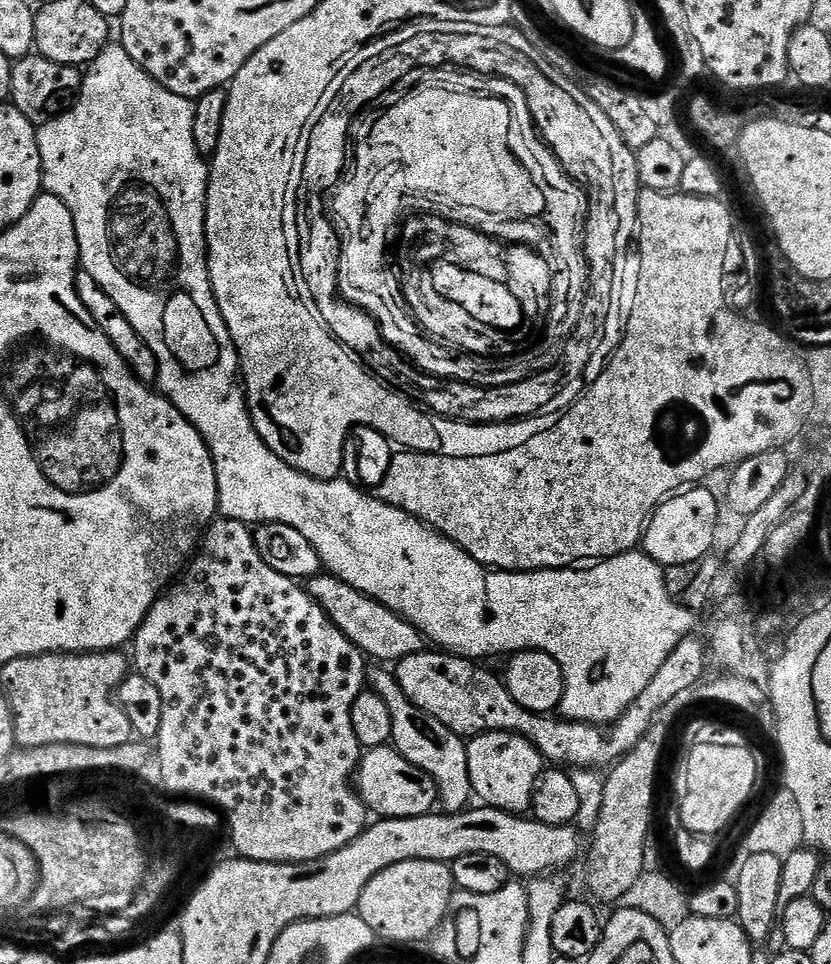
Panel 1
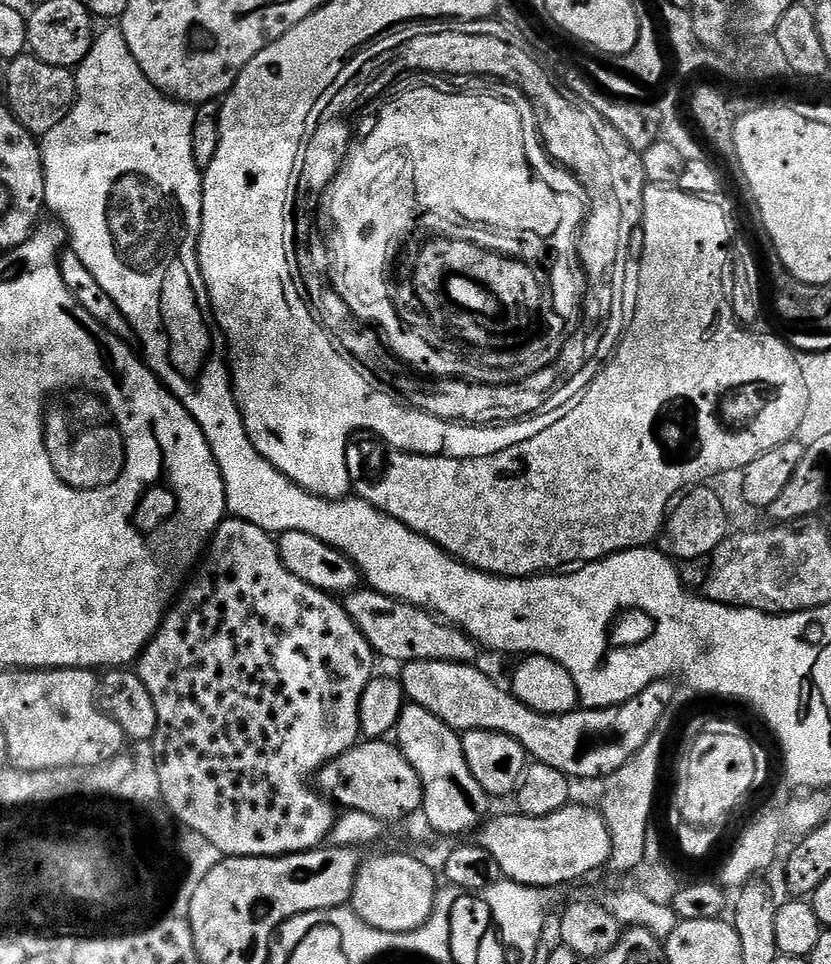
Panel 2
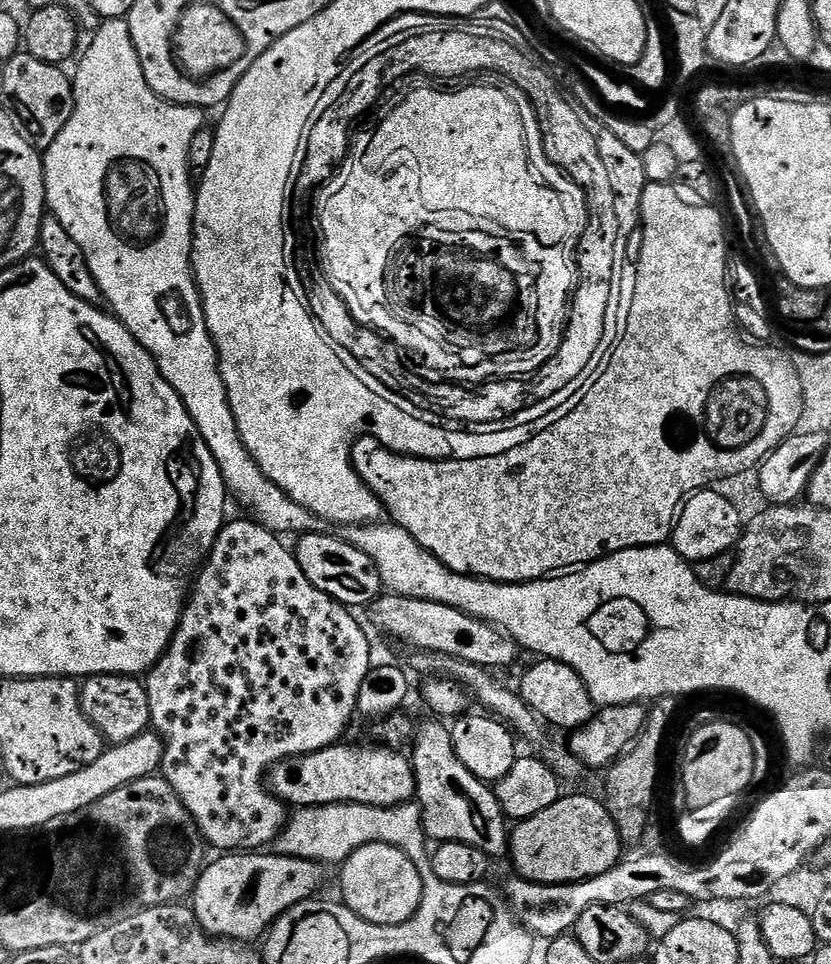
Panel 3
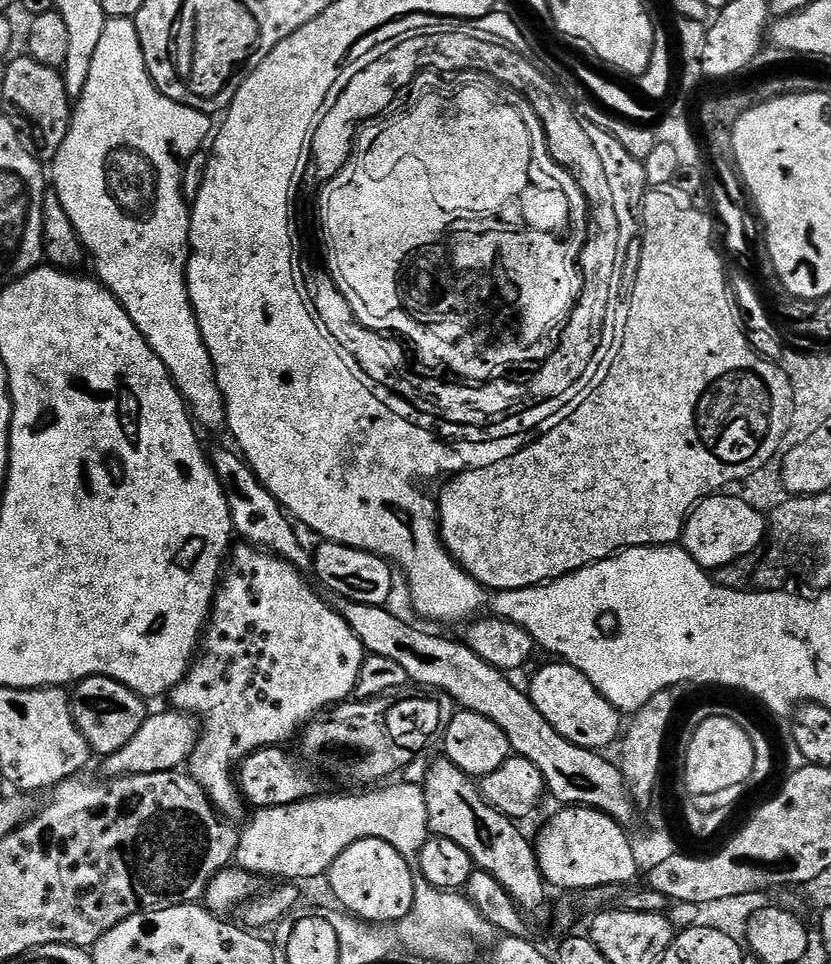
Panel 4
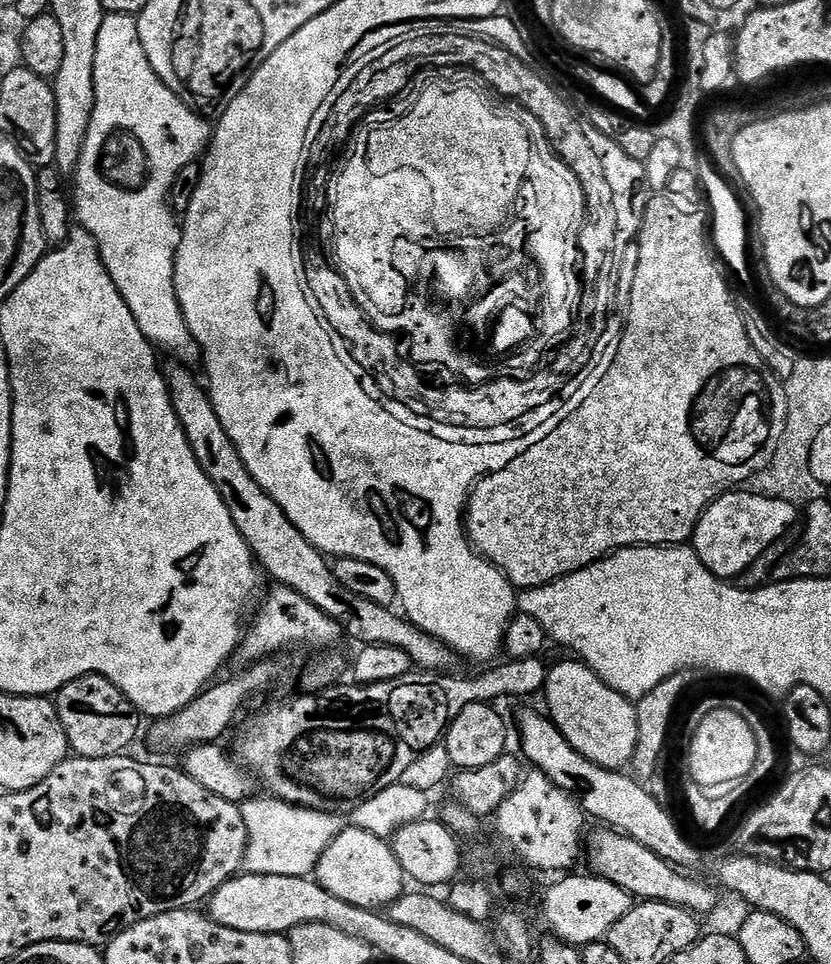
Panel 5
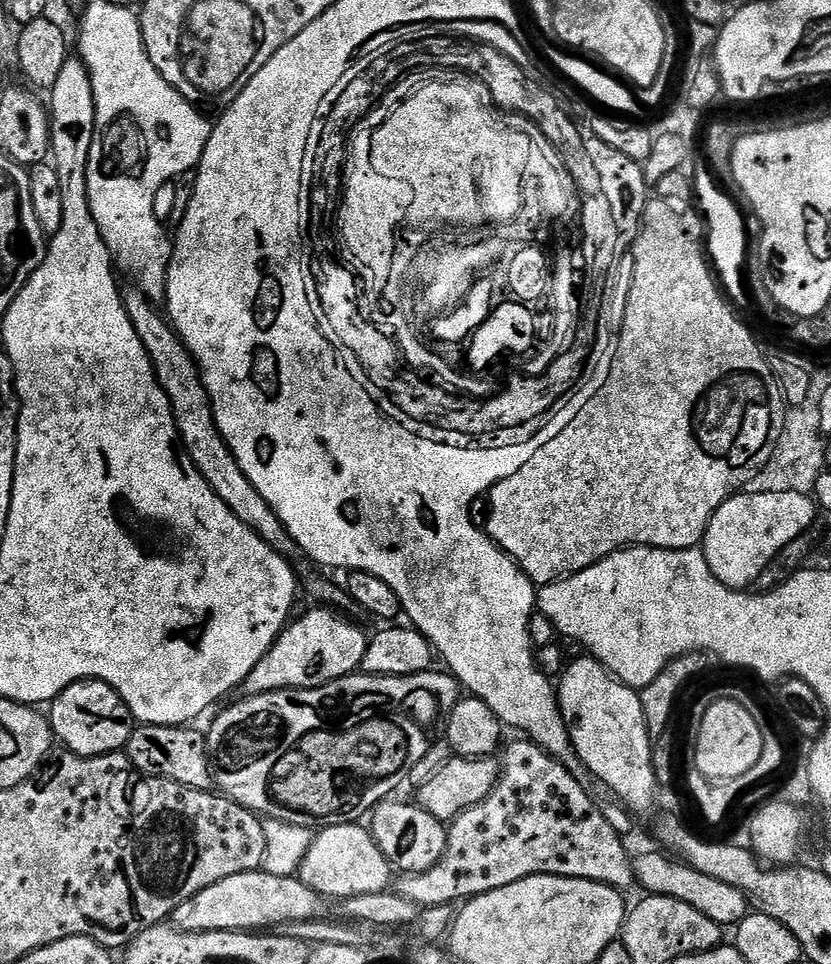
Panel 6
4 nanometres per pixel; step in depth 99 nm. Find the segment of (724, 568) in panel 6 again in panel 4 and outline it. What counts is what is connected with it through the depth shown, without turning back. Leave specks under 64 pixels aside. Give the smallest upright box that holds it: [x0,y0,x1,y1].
[682,494,769,570]

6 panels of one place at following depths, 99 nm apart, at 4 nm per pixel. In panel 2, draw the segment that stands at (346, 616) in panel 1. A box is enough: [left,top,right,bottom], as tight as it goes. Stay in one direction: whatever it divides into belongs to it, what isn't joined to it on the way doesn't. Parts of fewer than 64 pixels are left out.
[342,586,478,666]

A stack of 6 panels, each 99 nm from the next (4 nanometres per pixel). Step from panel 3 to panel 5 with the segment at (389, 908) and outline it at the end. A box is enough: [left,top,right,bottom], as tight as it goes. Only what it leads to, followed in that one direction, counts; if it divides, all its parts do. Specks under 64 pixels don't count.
[314,826,406,910]

